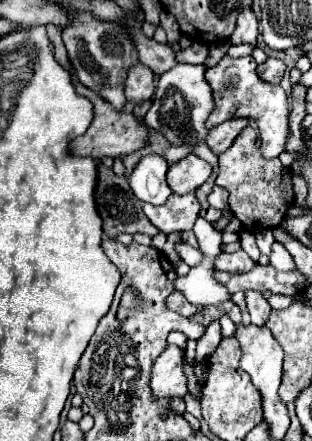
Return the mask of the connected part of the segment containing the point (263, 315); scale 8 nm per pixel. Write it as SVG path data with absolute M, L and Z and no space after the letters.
M248 290L246 292L246 306L252 316L252 324L266 324L268 316L272 312L272 306L268 304L268 300L260 292Z

